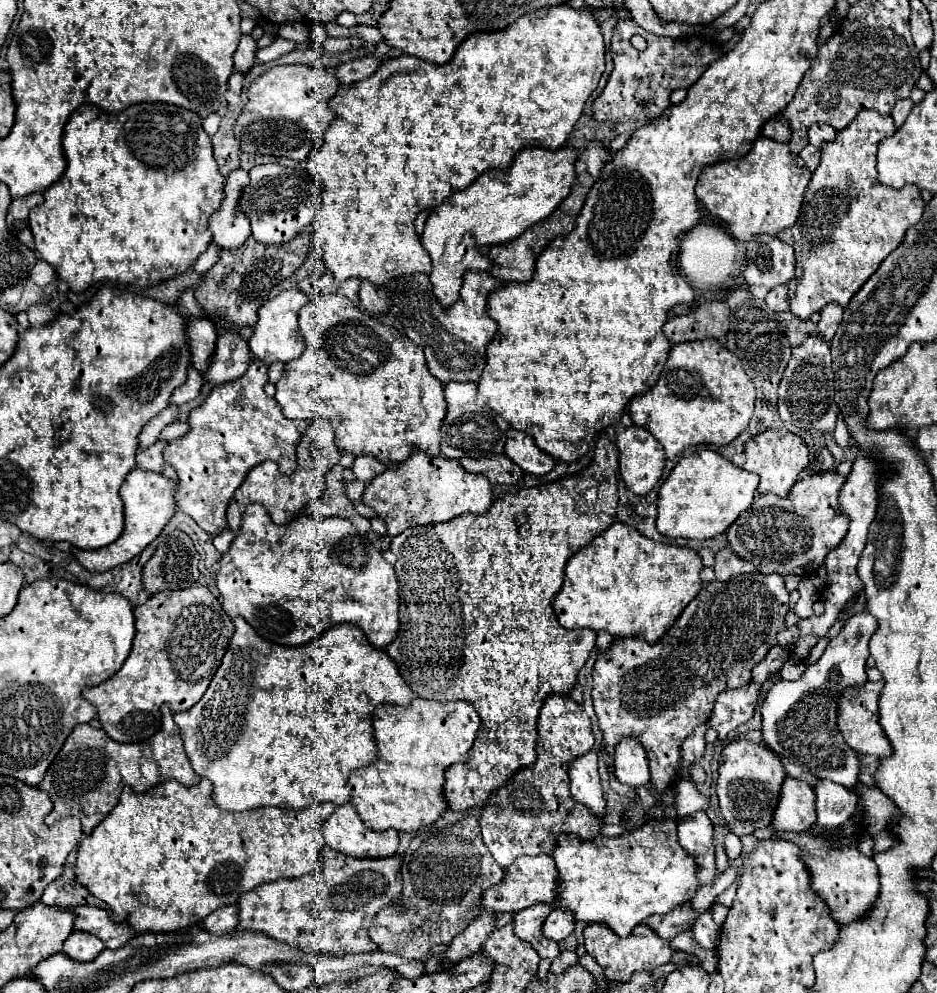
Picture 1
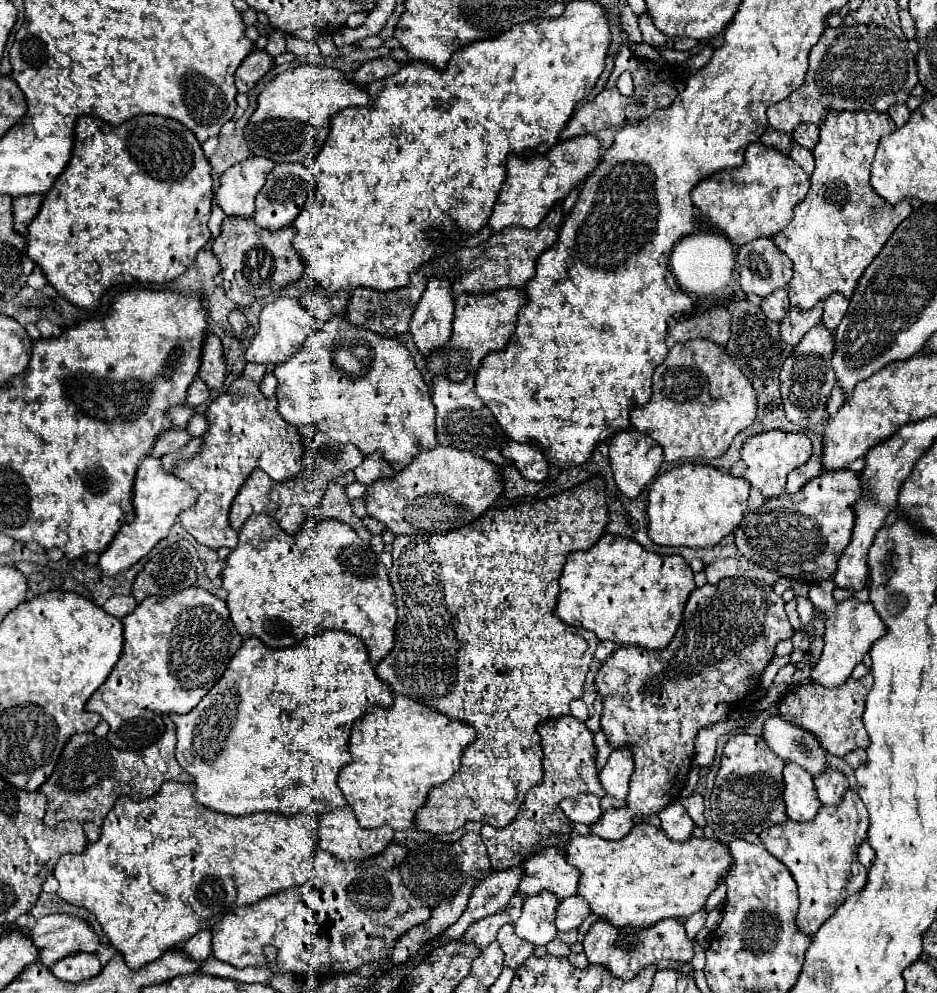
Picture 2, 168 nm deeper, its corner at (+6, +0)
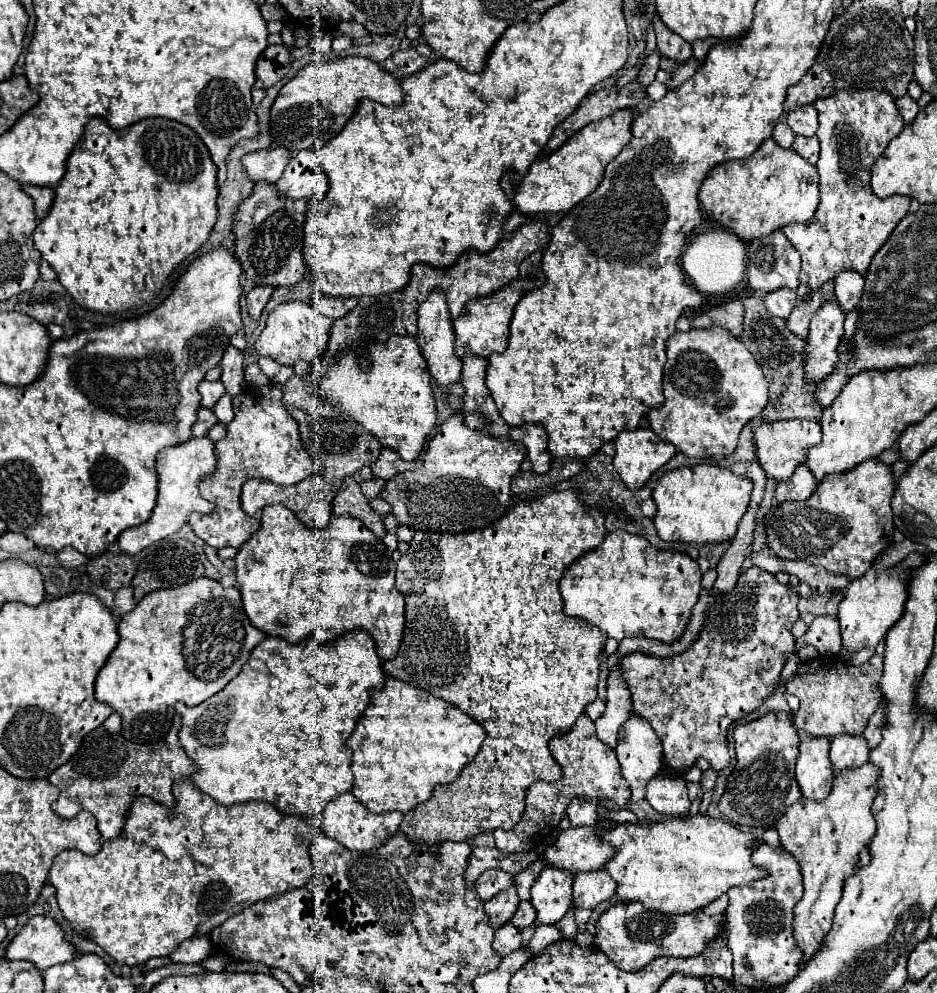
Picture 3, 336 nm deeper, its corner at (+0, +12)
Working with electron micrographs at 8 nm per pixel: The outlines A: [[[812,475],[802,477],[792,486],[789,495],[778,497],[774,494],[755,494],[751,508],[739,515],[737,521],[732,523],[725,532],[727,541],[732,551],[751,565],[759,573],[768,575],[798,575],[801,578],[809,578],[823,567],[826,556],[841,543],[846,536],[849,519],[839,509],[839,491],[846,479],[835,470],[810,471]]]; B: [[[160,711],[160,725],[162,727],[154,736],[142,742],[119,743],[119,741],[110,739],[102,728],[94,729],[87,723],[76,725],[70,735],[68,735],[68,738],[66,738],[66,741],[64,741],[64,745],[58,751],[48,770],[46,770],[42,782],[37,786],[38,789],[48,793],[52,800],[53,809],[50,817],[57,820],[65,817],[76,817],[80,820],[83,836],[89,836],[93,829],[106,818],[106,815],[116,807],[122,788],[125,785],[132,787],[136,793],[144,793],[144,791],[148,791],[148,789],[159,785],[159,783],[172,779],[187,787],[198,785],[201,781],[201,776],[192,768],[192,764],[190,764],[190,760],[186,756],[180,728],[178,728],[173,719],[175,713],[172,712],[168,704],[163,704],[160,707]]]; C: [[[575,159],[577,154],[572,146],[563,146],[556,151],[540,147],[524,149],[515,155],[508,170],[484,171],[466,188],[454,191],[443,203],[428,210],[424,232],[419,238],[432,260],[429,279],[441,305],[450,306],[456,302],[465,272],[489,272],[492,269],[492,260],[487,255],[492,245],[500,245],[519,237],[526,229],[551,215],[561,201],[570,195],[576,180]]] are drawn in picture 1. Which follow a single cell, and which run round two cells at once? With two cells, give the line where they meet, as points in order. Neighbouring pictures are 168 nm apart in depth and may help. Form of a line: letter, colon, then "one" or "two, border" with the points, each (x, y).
A: one
B: one
C: one

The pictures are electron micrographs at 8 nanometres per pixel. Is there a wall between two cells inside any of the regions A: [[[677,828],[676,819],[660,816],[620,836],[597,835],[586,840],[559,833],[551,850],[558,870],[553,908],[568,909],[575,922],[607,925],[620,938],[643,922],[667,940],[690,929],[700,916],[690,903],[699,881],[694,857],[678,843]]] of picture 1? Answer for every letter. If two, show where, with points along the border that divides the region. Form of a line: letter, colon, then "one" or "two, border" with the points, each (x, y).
A: two, border (689, 902), (681, 902), (665, 913), (650, 914), (642, 921)

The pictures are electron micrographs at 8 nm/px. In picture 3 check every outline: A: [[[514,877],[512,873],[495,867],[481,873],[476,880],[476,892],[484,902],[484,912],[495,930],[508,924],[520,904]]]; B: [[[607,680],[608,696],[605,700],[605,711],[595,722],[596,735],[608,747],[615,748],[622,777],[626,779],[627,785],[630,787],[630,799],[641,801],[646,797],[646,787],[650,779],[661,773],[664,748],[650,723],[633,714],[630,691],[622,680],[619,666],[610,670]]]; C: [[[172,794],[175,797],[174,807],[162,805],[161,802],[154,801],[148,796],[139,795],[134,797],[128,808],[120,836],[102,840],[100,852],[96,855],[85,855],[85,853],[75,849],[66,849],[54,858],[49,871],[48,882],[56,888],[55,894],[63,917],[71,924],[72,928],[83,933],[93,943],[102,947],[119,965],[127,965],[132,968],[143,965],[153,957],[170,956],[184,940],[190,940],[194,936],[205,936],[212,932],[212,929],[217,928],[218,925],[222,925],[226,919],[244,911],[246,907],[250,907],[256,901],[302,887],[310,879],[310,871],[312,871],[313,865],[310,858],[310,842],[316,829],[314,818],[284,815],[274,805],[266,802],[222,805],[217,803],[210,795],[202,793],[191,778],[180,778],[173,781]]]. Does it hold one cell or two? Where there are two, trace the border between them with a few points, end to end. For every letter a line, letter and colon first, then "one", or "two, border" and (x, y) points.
A: two, border (513, 886), (499, 891), (484, 902)
B: two, border (632, 713), (619, 728), (615, 747)
C: one

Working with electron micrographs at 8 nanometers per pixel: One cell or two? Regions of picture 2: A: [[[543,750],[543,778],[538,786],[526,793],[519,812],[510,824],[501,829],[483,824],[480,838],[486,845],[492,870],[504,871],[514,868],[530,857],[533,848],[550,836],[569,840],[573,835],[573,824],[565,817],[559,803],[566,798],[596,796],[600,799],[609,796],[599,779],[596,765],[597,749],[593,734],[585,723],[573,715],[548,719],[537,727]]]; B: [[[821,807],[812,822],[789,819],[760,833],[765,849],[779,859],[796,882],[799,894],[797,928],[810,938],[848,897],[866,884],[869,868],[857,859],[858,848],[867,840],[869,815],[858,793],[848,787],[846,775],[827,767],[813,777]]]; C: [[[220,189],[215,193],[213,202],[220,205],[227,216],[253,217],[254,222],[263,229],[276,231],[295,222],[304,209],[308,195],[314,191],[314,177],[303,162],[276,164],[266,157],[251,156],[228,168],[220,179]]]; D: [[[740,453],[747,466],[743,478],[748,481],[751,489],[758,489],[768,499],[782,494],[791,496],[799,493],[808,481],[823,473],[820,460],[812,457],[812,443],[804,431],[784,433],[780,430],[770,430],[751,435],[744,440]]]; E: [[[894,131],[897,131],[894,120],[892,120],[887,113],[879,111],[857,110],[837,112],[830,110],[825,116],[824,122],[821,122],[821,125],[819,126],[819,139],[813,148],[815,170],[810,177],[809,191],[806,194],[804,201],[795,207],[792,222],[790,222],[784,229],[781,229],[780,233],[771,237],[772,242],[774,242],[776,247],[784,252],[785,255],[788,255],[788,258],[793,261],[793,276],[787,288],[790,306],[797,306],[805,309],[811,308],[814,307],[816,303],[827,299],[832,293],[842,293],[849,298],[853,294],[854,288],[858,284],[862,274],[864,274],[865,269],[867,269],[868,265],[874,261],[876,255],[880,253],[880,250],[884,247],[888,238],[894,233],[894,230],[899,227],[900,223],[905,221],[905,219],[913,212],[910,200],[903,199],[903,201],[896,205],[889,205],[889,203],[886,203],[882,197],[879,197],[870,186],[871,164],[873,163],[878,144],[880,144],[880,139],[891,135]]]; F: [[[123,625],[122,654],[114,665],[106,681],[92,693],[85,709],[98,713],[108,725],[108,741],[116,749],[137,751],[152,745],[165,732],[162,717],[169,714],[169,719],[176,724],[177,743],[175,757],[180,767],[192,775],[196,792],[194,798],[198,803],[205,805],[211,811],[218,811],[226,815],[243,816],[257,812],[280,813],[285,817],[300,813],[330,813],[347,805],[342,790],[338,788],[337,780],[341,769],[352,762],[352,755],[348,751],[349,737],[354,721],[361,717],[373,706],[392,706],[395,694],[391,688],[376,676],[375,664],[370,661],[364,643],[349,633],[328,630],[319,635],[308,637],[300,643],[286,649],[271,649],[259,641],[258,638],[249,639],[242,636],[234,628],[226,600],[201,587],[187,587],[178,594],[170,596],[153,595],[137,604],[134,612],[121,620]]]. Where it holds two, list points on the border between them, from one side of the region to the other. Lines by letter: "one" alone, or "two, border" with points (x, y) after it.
A: one
B: two, border (848, 788), (837, 804), (821, 806)
C: two, border (276, 164), (255, 196), (253, 216)
D: two, border (811, 456), (788, 475), (784, 487), (785, 493)
E: one
F: two, border (245, 640), (229, 660), (223, 674), (190, 712), (169, 714)

